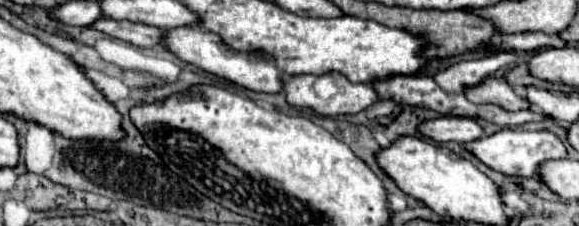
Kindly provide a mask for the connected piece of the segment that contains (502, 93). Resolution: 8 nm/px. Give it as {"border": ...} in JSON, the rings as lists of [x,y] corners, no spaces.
{"border":[[[486,79],[486,83],[482,83],[480,87],[468,89],[464,95],[468,97],[468,101],[472,101],[476,105],[492,103],[492,105],[498,105],[506,111],[530,109],[530,103],[526,99],[518,97],[514,93],[514,89],[506,83],[506,79]]]}

